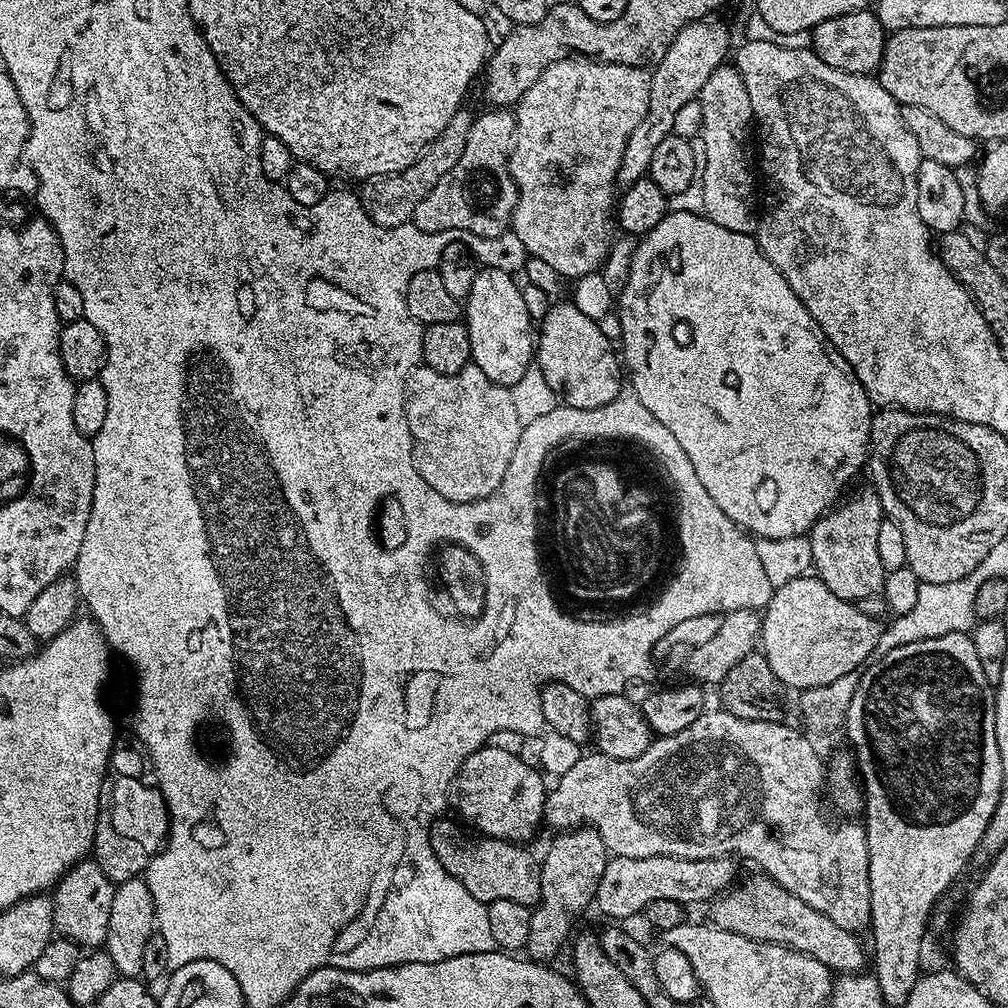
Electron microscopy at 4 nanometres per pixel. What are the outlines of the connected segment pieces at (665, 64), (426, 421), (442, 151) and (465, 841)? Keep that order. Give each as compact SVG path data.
M720 18L695 20L687 24L670 42L670 50L662 54L662 58L651 69L652 85L650 86L650 102L646 106L646 114L638 126L634 126L634 134L626 142L626 150L622 154L622 166L618 166L616 184L621 189L634 186L634 182L648 176L650 158L654 158L654 149L660 145L662 138L673 135L674 117L686 102L697 99L706 86L706 78L725 63L724 55L728 52L728 28Z
M469 362L460 372L447 376L421 366L408 376L404 409L412 435L418 474L438 494L449 500L483 498L499 488L522 427L514 410L511 391L490 382L478 366Z
M461 106L454 114L452 123L446 126L446 130L438 138L434 138L420 153L420 157L410 166L406 166L406 170L372 176L369 180L363 181L358 188L358 199L364 213L383 228L405 227L411 221L418 202L422 202L422 198L426 198L426 194L430 194L430 190L438 186L438 178L449 172L454 162L458 162L458 158L464 153L466 134L470 134L473 119L473 113L468 113L467 107Z
M441 818L432 826L432 849L452 876L458 878L478 902L489 905L496 900L522 902L535 906L540 901L540 867L525 845L493 836L467 836L454 821Z

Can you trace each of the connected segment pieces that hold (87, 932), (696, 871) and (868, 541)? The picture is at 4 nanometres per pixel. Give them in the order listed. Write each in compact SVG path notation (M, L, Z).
M85 858L65 872L54 888L56 915L54 928L65 940L72 940L84 950L96 950L103 945L110 926L110 906L114 906L116 885L95 859Z
M612 856L597 884L594 904L612 919L609 921L624 922L631 915L643 913L650 906L650 902L658 902L658 898L670 898L685 906L691 906L695 900L711 901L733 883L731 880L736 876L736 868L732 864L735 863L726 856L717 860L687 860L677 856Z
M867 487L825 512L810 533L815 575L838 598L851 602L879 596L884 591L886 570L878 554L878 526L886 517L875 487Z

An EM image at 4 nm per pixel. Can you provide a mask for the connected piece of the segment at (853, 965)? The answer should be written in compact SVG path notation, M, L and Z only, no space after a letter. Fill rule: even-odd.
M756 874L752 884L745 888L735 888L715 901L715 927L737 932L751 940L784 944L796 952L805 952L807 956L815 956L818 962L822 962L836 974L856 974L863 969L860 967L864 964L864 948L856 941L859 940L857 935L842 930L842 926L834 926L829 916L824 916L802 898L790 894L771 876Z

